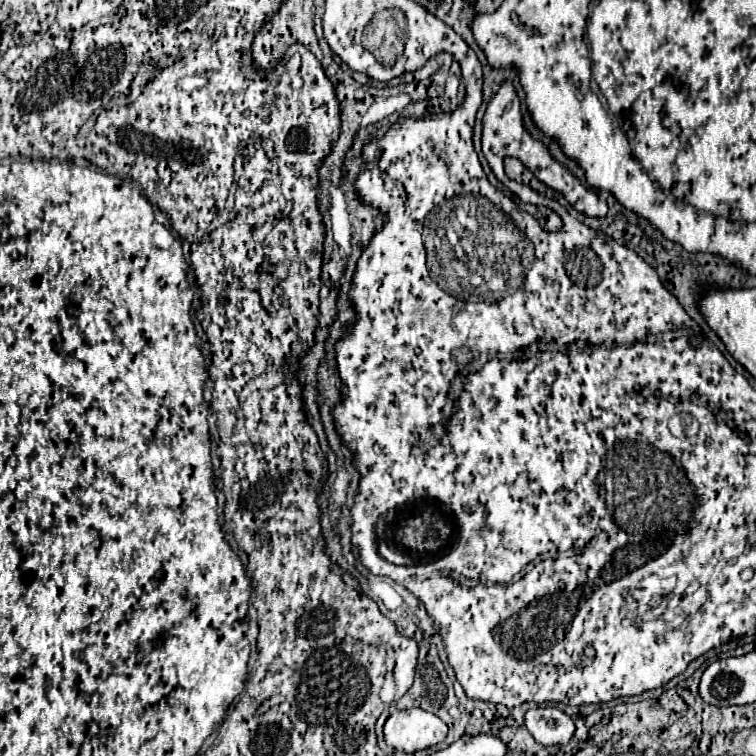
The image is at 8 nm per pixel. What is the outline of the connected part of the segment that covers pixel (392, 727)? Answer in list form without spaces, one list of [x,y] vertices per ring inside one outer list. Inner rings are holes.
[[[410,708],[392,712],[384,724],[386,744],[394,750],[416,752],[432,748],[448,734],[448,726],[432,712]]]

